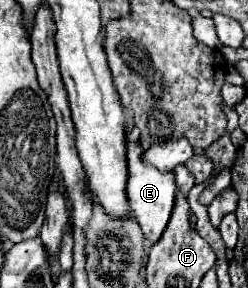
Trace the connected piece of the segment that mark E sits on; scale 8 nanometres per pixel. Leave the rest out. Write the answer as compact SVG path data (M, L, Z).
M127 139L127 155L125 155L127 157L127 171L129 171L127 187L125 187L127 203L129 203L131 213L135 215L137 223L141 225L147 243L153 245L163 235L163 229L167 227L167 221L171 217L177 185L175 185L175 173L163 173L163 171L155 169L153 165L143 163L141 155L143 155L143 147L139 145L139 141Z

